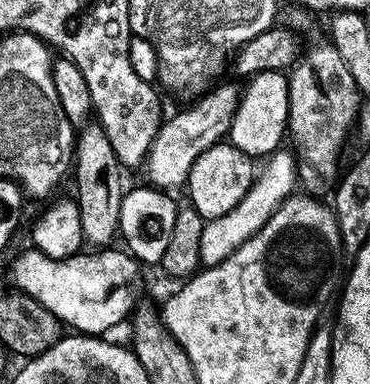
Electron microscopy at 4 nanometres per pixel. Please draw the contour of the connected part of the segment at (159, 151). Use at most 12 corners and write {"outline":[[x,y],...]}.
{"outline":[[217,84],[168,115],[147,152],[148,185],[182,189],[230,133],[241,88]]}

